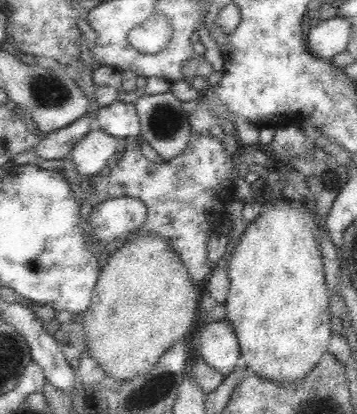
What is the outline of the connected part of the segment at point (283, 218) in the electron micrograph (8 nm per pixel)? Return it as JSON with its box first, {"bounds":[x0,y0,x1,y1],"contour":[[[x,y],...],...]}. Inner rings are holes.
{"bounds":[224,200,333,383],"contour":[[[289,200],[280,201],[270,209],[267,209],[261,216],[253,219],[250,225],[244,230],[240,236],[238,245],[230,254],[227,262],[227,272],[230,280],[230,288],[228,290],[227,300],[224,302],[227,310],[226,320],[230,322],[237,340],[239,343],[240,359],[245,363],[245,368],[249,374],[257,375],[261,379],[273,381],[275,383],[292,383],[305,378],[314,366],[321,362],[321,358],[328,351],[329,340],[333,334],[331,328],[331,313],[329,312],[330,305],[330,288],[325,282],[324,264],[322,261],[323,255],[319,251],[319,239],[317,239],[317,225],[313,220],[314,214],[308,211],[298,201],[290,202]]]}

